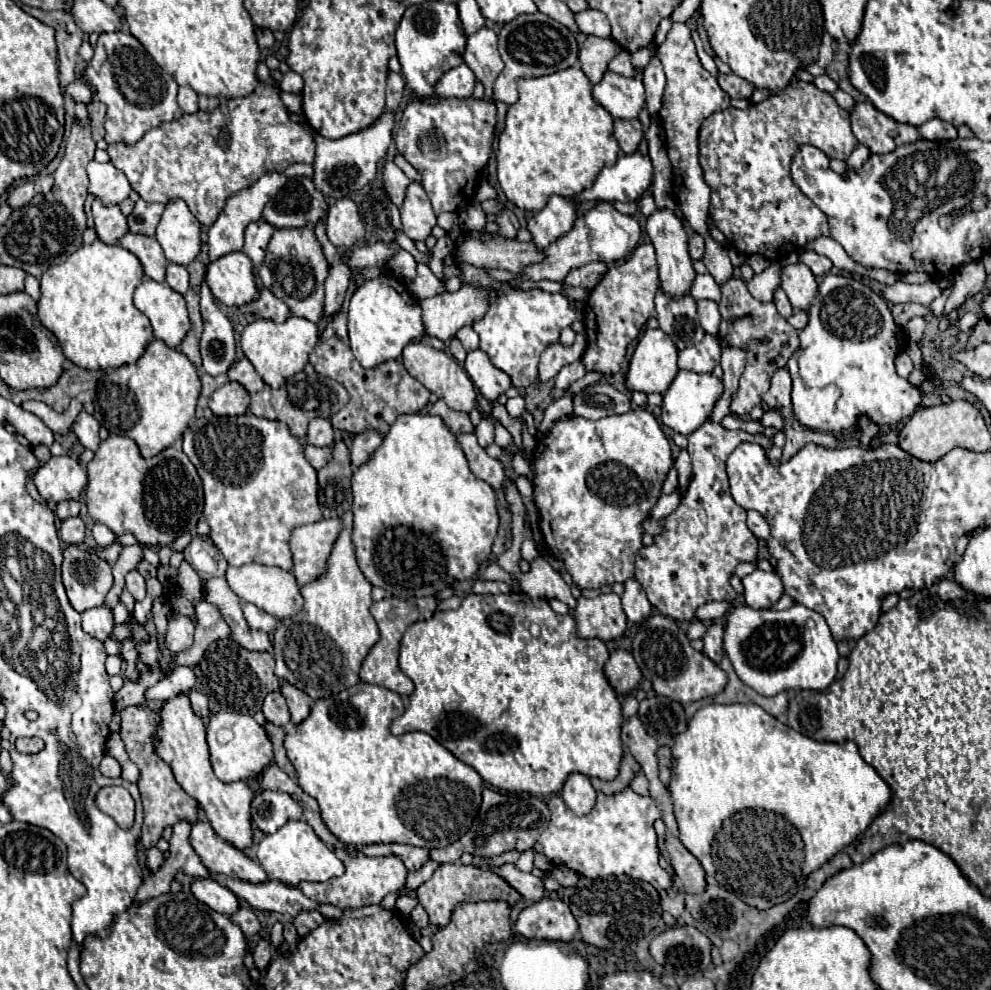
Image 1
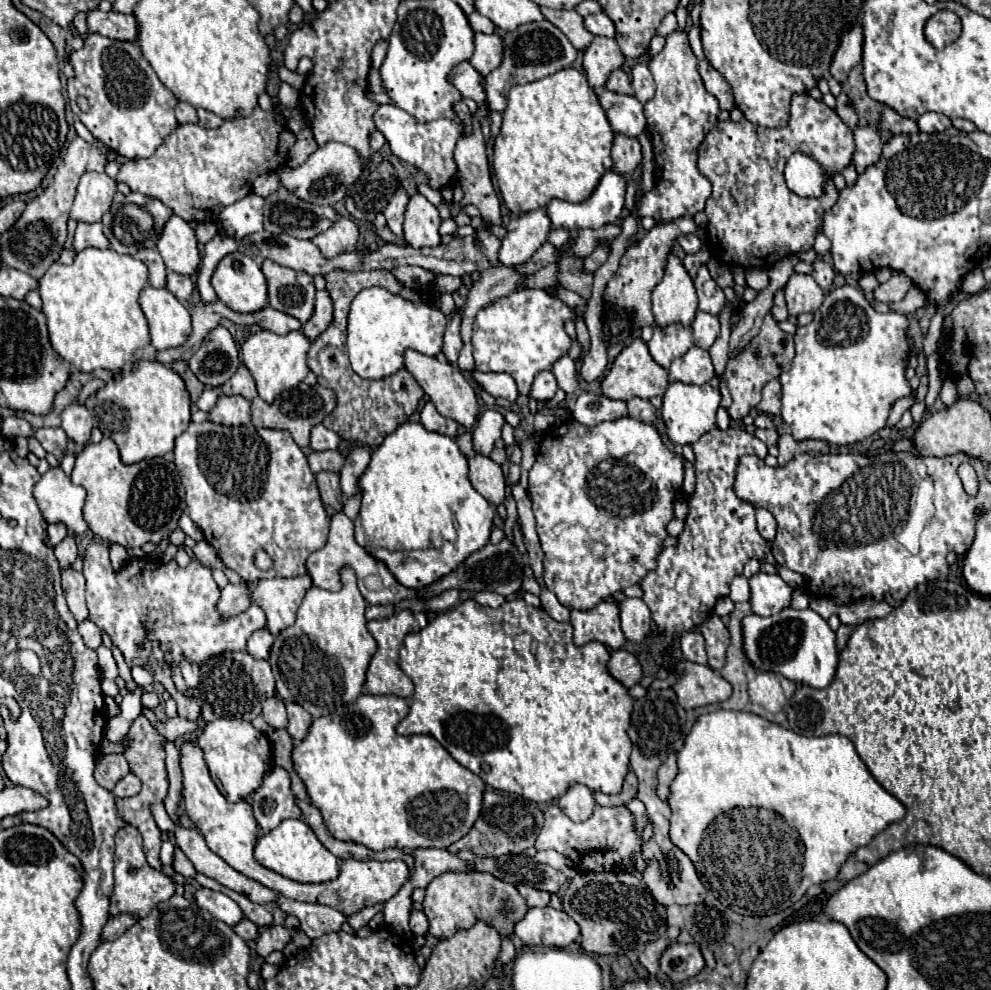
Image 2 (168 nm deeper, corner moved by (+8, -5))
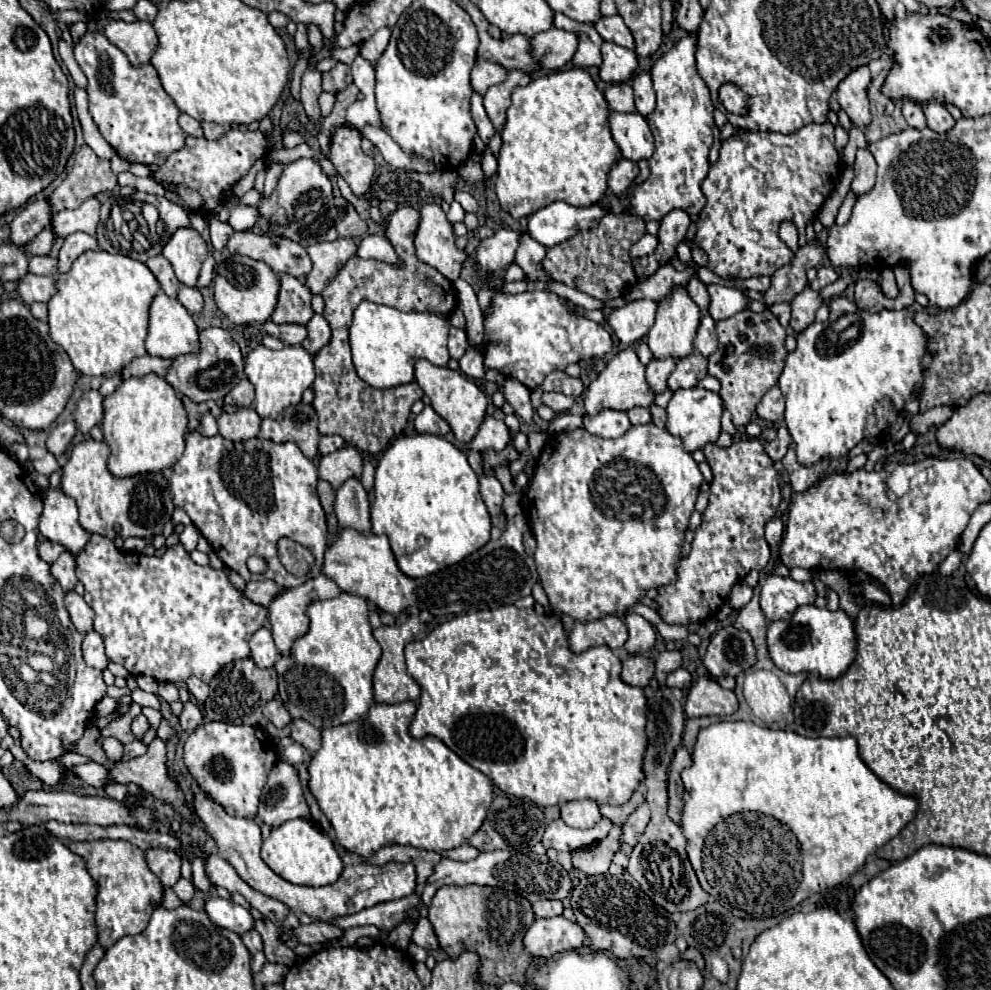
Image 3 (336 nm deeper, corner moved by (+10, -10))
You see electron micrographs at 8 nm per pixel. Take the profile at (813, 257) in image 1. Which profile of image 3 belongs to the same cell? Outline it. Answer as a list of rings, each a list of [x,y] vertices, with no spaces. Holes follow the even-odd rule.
[[[820,267],[818,269],[818,277],[810,285],[812,285],[812,289],[822,289],[822,287],[834,283],[836,279],[838,279],[838,273],[832,267]]]

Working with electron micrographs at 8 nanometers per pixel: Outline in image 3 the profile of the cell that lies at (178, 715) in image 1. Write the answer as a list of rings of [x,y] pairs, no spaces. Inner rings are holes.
[[[196,789],[196,793],[194,793],[194,815],[202,823],[204,831],[214,839],[216,853],[220,857],[224,857],[252,889],[256,889],[268,897],[274,897],[274,899],[282,901],[284,905],[288,905],[292,911],[306,913],[312,919],[328,921],[338,915],[352,915],[366,907],[374,907],[382,901],[396,901],[396,899],[402,899],[402,897],[414,893],[416,873],[414,873],[412,863],[386,863],[380,867],[372,867],[372,865],[364,865],[364,863],[346,865],[340,879],[336,883],[324,885],[324,887],[302,887],[302,885],[288,883],[286,879],[278,877],[260,859],[262,837],[260,837],[260,827],[258,827],[256,819],[242,819],[242,817],[228,815],[222,809],[222,805],[218,805],[202,789]]]

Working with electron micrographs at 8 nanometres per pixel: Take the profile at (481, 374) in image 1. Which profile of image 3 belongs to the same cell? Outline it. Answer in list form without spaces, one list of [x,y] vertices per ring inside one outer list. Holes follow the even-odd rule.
[[[504,379],[502,387],[500,387],[506,403],[510,403],[516,409],[516,415],[522,417],[524,421],[530,421],[534,415],[534,409],[530,405],[530,397],[528,397],[528,389],[516,381],[516,379]]]

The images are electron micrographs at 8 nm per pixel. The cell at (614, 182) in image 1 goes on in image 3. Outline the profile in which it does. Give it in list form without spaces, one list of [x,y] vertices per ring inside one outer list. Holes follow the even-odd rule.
[[[554,201],[530,215],[528,235],[546,247],[554,247],[582,229],[594,229],[606,213],[610,209],[598,203],[592,207],[574,207],[564,201]]]

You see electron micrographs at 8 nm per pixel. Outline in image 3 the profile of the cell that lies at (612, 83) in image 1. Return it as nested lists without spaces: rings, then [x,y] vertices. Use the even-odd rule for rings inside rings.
[[[610,111],[608,115],[612,137],[622,151],[624,159],[640,161],[654,153],[654,137],[646,123],[646,117],[636,113]]]

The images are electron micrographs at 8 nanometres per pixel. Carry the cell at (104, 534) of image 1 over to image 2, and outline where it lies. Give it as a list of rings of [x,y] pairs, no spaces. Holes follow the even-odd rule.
[[[50,468],[34,488],[40,512],[48,524],[64,524],[70,534],[80,536],[88,530],[82,518],[82,506],[86,492],[72,484],[62,468]]]

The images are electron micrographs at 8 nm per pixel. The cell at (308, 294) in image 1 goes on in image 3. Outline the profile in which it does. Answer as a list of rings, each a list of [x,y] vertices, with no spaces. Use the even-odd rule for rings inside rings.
[[[280,275],[280,293],[278,293],[278,305],[272,313],[274,323],[300,323],[306,325],[312,311],[312,293],[306,289],[302,281],[290,275]]]

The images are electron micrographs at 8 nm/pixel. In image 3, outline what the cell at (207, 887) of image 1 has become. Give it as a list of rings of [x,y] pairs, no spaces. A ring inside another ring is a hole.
[[[210,897],[204,903],[204,911],[208,913],[210,921],[218,927],[230,929],[238,935],[246,933],[252,929],[254,919],[250,915],[250,911],[230,899],[222,899],[222,897]]]

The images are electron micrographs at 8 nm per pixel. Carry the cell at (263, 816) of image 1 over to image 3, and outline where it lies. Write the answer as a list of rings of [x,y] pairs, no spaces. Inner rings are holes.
[[[278,761],[262,789],[256,815],[268,827],[278,827],[290,819],[308,819],[308,805],[302,797],[298,773],[290,763]]]

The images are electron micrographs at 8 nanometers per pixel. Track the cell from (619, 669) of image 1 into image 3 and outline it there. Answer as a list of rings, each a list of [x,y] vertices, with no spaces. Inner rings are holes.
[[[630,655],[622,661],[622,681],[634,687],[646,687],[654,677],[654,663],[648,657]]]

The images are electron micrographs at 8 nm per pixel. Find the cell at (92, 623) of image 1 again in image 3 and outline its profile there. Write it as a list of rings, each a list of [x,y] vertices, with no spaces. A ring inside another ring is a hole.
[[[88,631],[84,635],[84,641],[82,641],[82,653],[84,653],[84,661],[90,665],[90,667],[96,667],[96,669],[106,669],[108,665],[108,657],[104,653],[104,643],[102,643],[102,637],[96,633],[96,631]]]

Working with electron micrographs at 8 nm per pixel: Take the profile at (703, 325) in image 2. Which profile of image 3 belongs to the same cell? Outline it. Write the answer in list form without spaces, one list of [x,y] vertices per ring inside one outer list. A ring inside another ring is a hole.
[[[704,315],[700,321],[700,327],[696,331],[694,339],[694,349],[702,353],[704,357],[710,357],[718,349],[718,337],[714,331],[714,319],[710,315]]]

